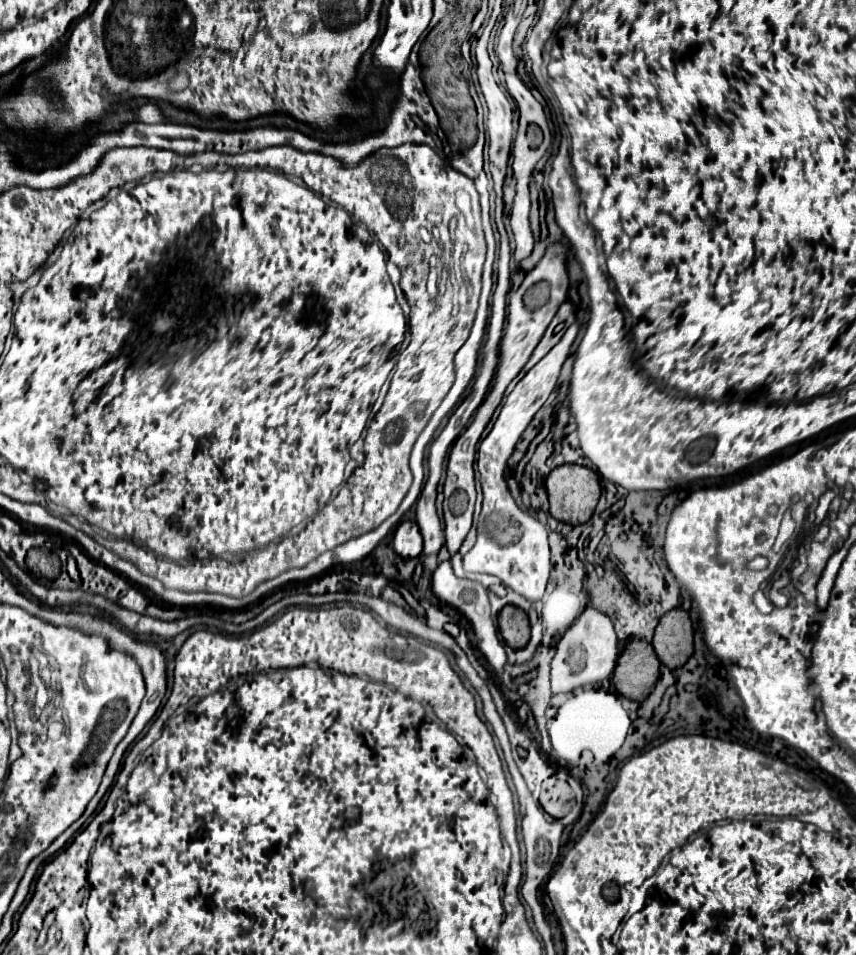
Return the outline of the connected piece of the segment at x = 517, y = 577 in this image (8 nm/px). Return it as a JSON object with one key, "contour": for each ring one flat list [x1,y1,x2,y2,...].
{"contour":[[573,323,563,339,535,365,531,367,525,377,515,385,515,389,505,397,505,403,501,407,501,413,491,429,491,433,481,441,477,451,477,469,481,473,481,487,483,487,483,509,477,523,477,543,473,549,463,557,465,571,471,573,487,573,495,575,503,581,503,585,511,587,515,593,523,595,527,601,535,603,543,597,545,585,550,577,551,561,550,547,547,543,547,527,541,525,535,517,523,513,505,483,505,465,509,455,513,453,513,447,533,415,541,409,541,405,547,401,549,393,555,389,559,369,563,361,569,357,571,345,577,337,579,325]]}

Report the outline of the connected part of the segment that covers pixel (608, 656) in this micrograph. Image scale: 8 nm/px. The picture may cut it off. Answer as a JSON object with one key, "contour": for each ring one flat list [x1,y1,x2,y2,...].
{"contour":[[587,607,583,615,569,627,563,639,557,643,557,653,551,663,551,689,553,693,567,693,581,685,597,683,613,675,619,659,619,639,613,629,613,623,601,611]]}

